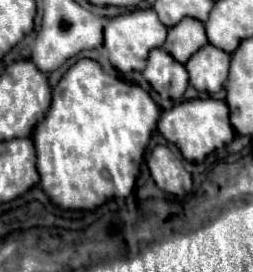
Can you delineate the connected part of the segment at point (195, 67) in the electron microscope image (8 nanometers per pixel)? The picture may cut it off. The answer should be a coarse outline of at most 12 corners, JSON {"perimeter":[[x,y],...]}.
{"perimeter":[[214,45],[186,63],[198,91],[218,93],[228,79],[230,55]]}

